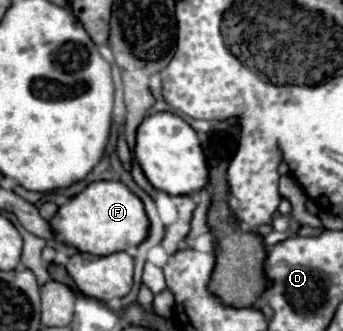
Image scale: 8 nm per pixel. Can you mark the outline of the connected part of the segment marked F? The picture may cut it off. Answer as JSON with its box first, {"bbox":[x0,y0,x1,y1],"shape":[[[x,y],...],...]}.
{"bbox":[48,181,148,255],"shape":[[[94,181],[82,193],[62,203],[48,221],[56,241],[92,255],[132,251],[148,233],[148,217],[142,201],[120,181]]]}

